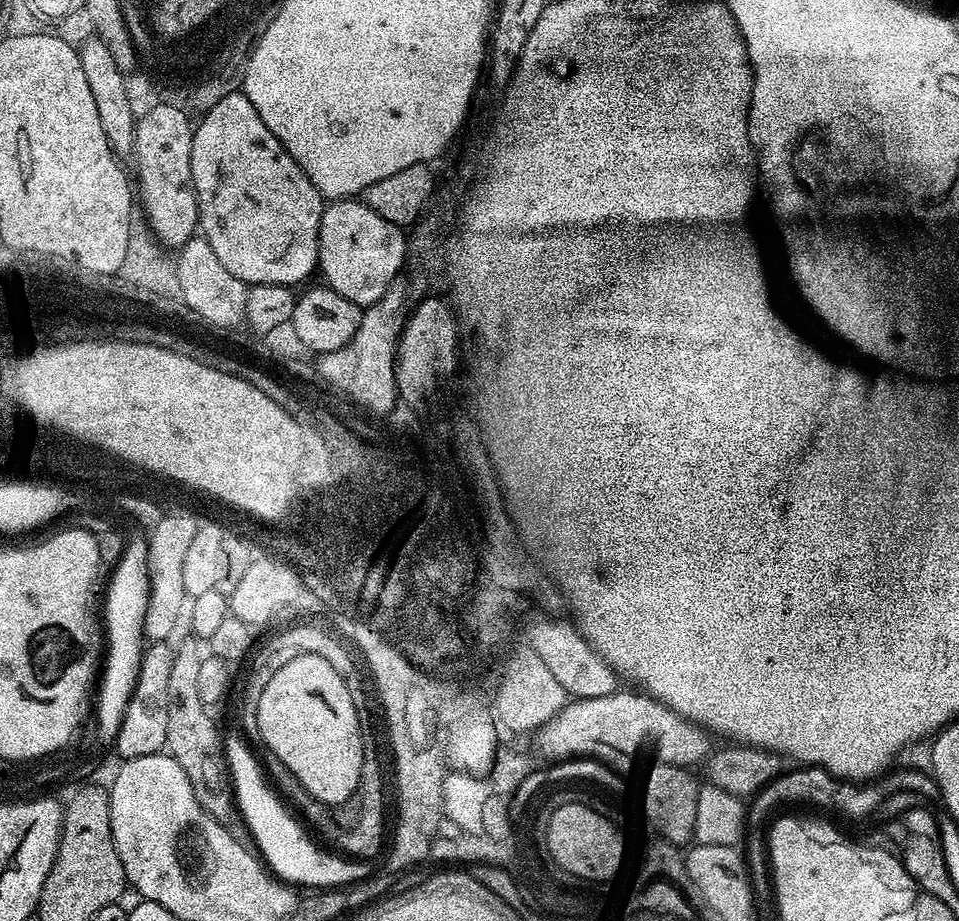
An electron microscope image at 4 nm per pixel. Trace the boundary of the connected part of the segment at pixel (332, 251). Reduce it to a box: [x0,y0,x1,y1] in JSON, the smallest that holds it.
[316,198,410,306]

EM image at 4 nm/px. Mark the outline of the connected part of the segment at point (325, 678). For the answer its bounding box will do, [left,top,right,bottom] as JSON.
[258,652,362,806]

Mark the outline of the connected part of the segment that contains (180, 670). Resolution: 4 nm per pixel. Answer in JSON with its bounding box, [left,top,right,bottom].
[166,638,235,823]

